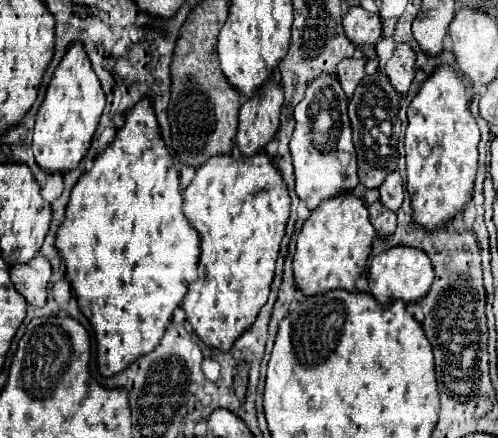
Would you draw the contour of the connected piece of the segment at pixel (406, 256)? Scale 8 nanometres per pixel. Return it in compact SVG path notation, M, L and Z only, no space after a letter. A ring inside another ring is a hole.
M396 245L396 247L390 247L390 249L378 253L372 259L370 269L368 269L368 281L370 281L370 293L380 303L388 303L394 299L402 299L402 301L410 303L410 301L418 301L420 297L424 297L428 293L428 289L434 281L434 271L432 271L430 257L422 249Z

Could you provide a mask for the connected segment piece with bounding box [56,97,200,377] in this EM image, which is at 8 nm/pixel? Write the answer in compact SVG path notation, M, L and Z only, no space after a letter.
M144 97L140 99L124 117L124 125L118 129L114 141L102 151L102 155L96 157L94 167L90 171L86 171L78 183L74 185L72 193L70 193L70 203L66 209L66 219L62 221L60 229L58 229L58 239L56 239L56 247L60 249L64 263L66 263L66 277L74 289L74 295L78 297L78 305L82 309L82 313L90 319L94 333L96 333L96 349L98 349L98 365L100 365L100 373L104 377L116 375L120 369L126 369L132 361L136 361L136 357L142 357L144 353L150 353L162 339L168 321L172 319L172 313L176 307L180 307L186 291L188 291L188 283L196 279L196 267L198 267L198 257L200 257L200 235L198 231L190 225L190 221L186 219L186 215L182 213L182 187L180 187L180 177L178 171L174 167L172 155L166 149L166 143L162 139L154 109L152 109L152 99Z

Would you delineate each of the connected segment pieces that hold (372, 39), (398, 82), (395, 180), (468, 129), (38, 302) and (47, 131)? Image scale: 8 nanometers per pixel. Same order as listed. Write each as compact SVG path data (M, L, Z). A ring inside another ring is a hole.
M352 7L344 17L344 33L356 45L376 45L382 37L382 19L362 7Z
M400 43L396 45L394 55L384 65L384 73L388 75L388 79L392 81L392 85L400 95L408 93L408 87L414 79L414 71L416 71L414 61L416 61L414 49L408 43Z
M392 171L384 183L380 185L380 201L384 203L386 209L398 211L402 201L404 201L404 183L398 171Z
M438 65L432 75L422 83L420 91L408 107L406 129L406 173L408 193L412 195L414 217L426 229L446 225L472 197L478 165L480 129L470 111L470 99L462 75L452 65ZM426 141L430 153L422 155L418 143Z
M36 255L28 263L12 265L10 269L10 279L18 289L18 293L30 305L36 305L36 307L42 307L46 303L46 297L48 297L46 285L50 281L50 275L52 275L50 261L42 255Z
M74 41L64 53L60 65L56 67L48 83L44 101L36 115L34 143L32 143L36 163L42 169L48 169L48 173L56 173L56 171L64 173L76 169L80 159L86 155L90 147L104 105L106 105L106 97L92 69L92 63L84 51L84 45L82 41Z

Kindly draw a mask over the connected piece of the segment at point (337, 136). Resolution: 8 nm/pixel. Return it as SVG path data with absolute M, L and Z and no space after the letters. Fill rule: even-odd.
M322 73L318 79L306 85L302 101L294 107L296 129L290 141L290 153L294 161L296 173L296 193L302 201L308 203L308 209L316 209L320 201L340 195L344 191L352 191L358 185L358 169L354 155L350 155L350 163L342 163L344 153L354 153L352 143L352 127L348 119L348 99L342 91L340 81Z

